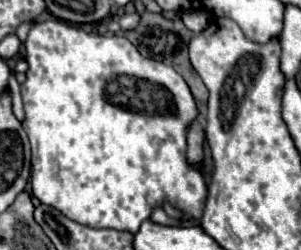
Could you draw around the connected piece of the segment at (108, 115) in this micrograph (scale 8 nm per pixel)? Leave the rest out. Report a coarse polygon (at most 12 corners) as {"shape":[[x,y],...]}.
{"shape":[[28,32],[31,193],[134,234],[202,216],[188,84],[124,36]]}

